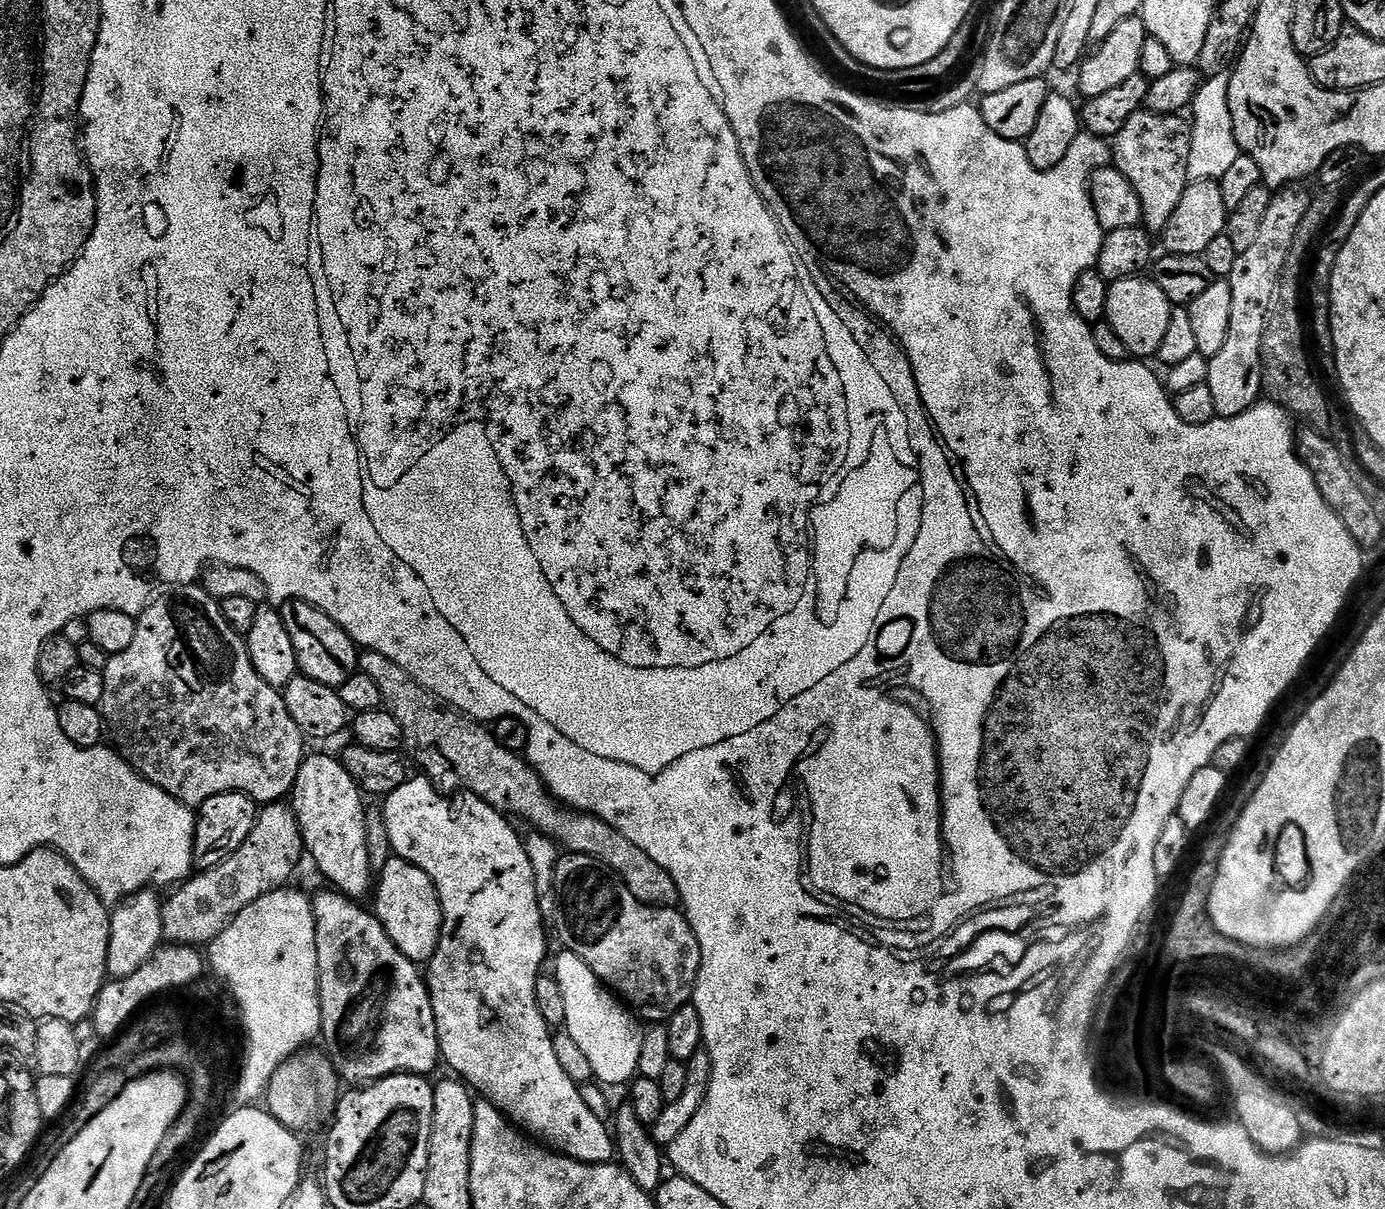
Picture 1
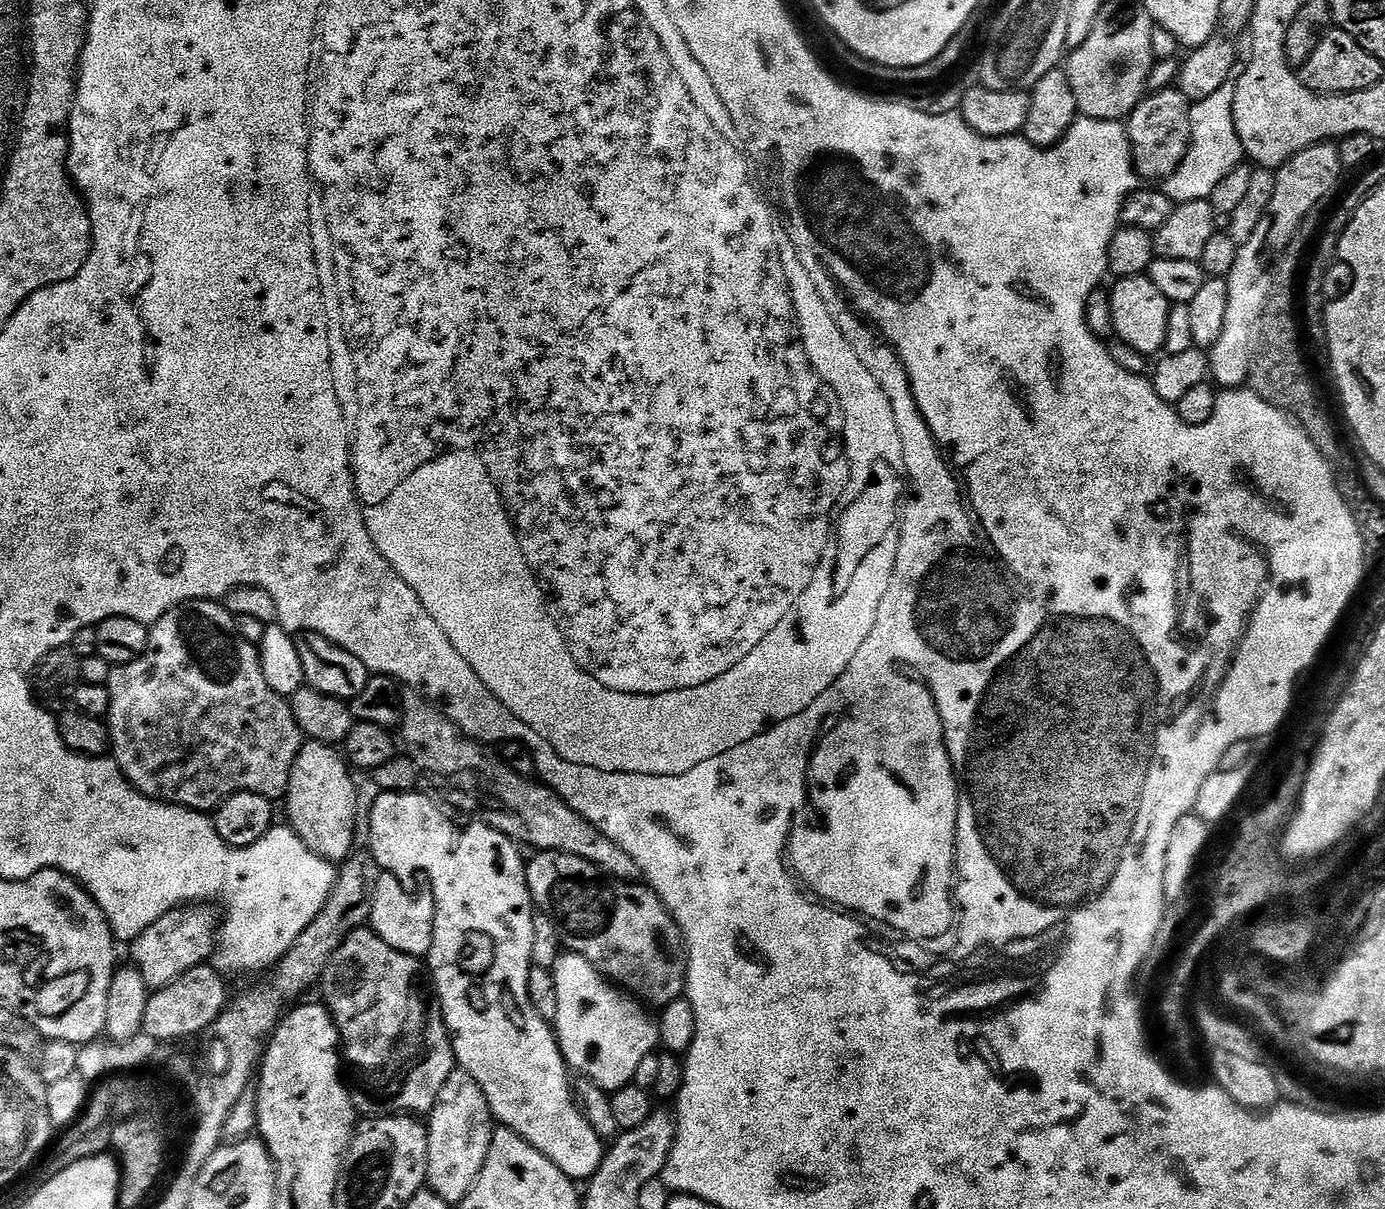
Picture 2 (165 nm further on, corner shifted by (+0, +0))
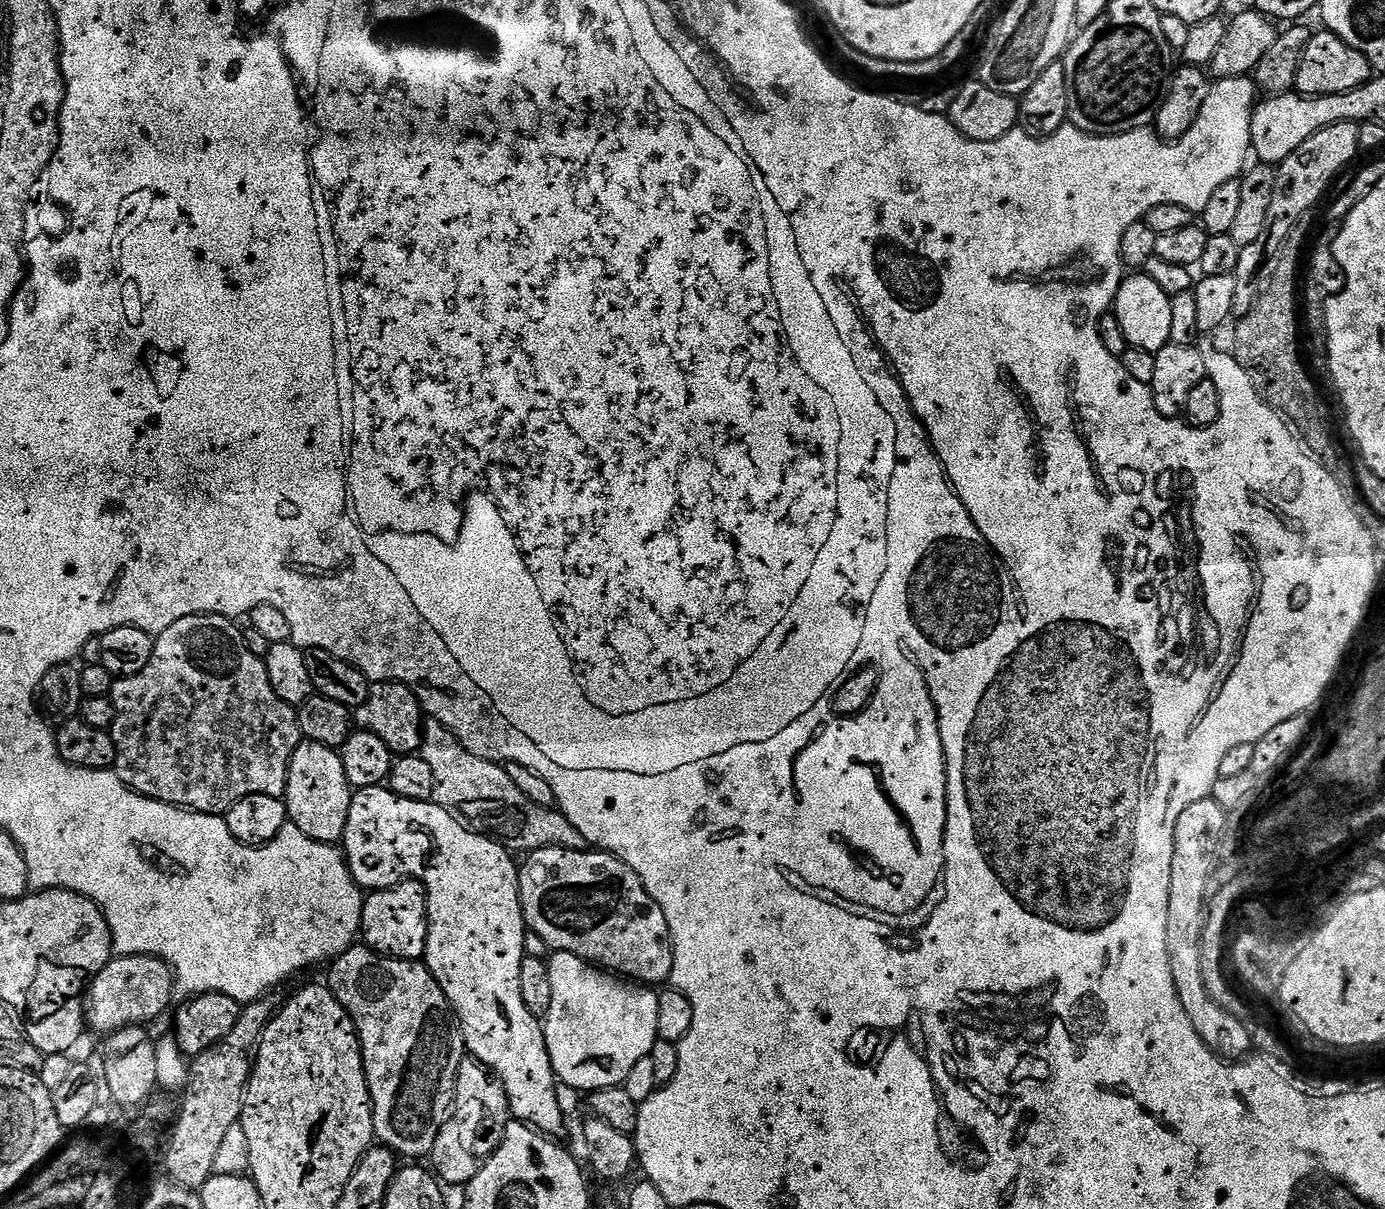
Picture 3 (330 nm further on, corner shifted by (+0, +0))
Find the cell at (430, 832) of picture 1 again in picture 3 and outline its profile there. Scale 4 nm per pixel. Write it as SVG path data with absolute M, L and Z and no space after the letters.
M387 786L353 791L342 851L361 889L389 888L409 878L424 885L428 891L428 950L423 963L434 974L438 986L442 986L448 1005L456 1014L467 1055L483 1064L498 1084L500 1080L508 1095L508 1108L517 1121L549 1138L560 1138L566 1117L558 1108L558 1081L550 1062L544 1026L526 1010L522 990L518 990L518 974L526 955L526 925L520 901L520 870L517 861L512 861L513 853L496 840L469 830L449 809L426 800L402 798Z

